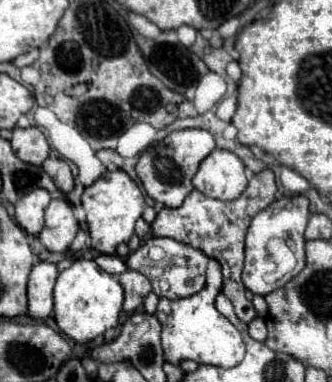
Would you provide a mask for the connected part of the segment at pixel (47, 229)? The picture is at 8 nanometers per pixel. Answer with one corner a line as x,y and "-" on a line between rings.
51,199
49,207
45,209
45,227
39,233
39,239
45,249
53,253
67,251
77,231
79,223
73,215
71,205
65,199

